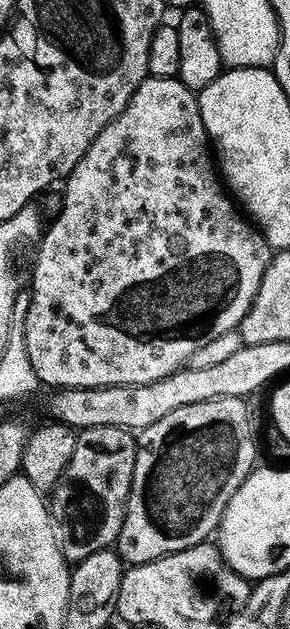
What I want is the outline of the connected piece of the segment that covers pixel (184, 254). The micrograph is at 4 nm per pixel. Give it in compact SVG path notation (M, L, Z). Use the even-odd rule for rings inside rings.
M148 76L143 83L139 83L135 95L131 95L128 107L114 121L107 123L103 131L99 131L95 143L87 147L83 159L79 159L79 163L70 171L63 185L63 198L62 209L57 217L48 222L36 246L38 249L37 258L33 261L33 287L28 290L30 307L27 308L24 325L27 356L31 359L37 380L42 386L74 389L155 383L155 379L163 379L176 369L188 366L191 355L199 351L203 343L211 343L211 339L234 332L240 326L259 291L263 271L267 271L269 266L271 250L260 229L247 220L246 214L223 188L215 172L215 157L211 152L209 136L203 127L197 93L185 86L180 77Z

